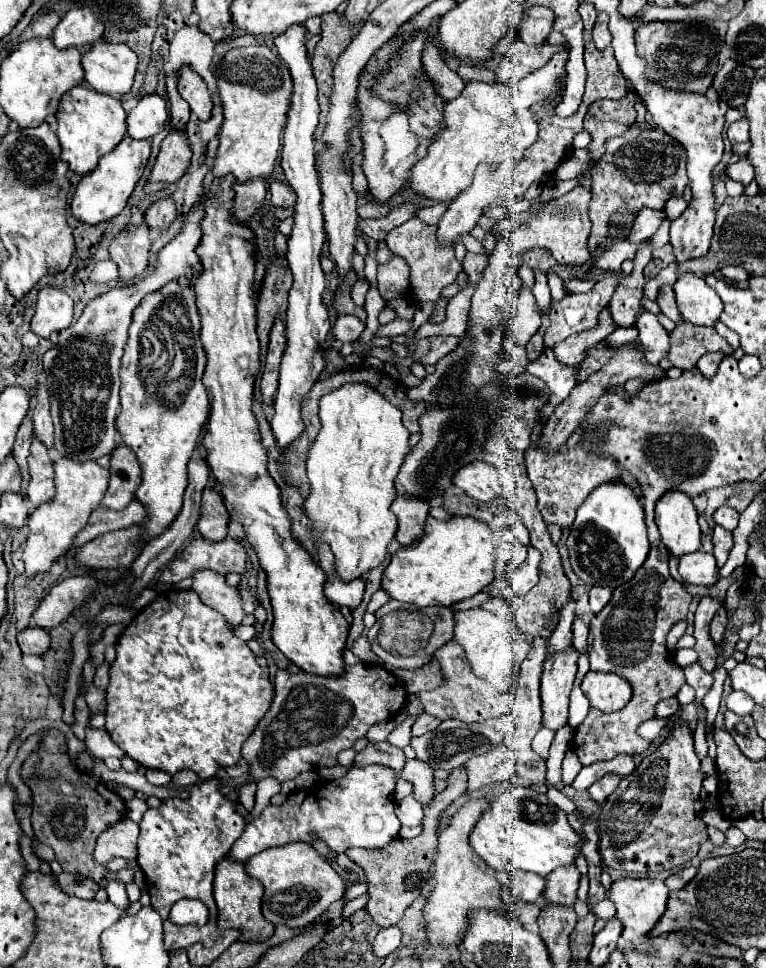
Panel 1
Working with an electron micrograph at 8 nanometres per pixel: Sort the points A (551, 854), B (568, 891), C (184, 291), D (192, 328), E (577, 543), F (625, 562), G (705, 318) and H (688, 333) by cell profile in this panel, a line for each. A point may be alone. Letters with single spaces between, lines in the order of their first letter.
A
B
C D
E F
G
H

